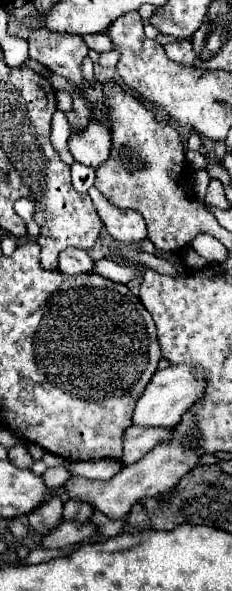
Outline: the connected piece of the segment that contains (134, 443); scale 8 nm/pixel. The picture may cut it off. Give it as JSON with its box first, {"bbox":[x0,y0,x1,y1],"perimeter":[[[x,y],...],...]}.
{"bbox":[121,426,171,466],"perimeter":[[[129,426],[123,434],[123,456],[121,464],[129,466],[143,458],[155,444],[169,440],[171,430],[169,428],[139,428]]]}

